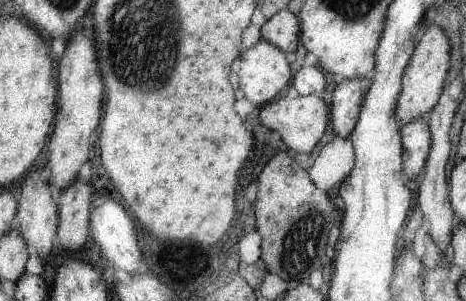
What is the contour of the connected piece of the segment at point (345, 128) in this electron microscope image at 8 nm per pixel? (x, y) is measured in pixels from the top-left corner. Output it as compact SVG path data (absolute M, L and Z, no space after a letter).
M346 79L336 85L332 93L333 127L335 135L348 139L356 129L366 94L369 93L373 80Z

